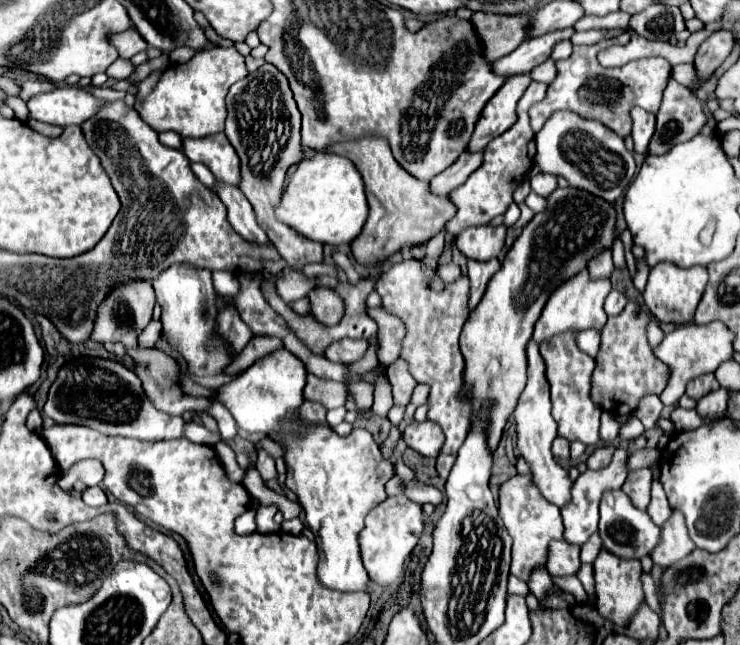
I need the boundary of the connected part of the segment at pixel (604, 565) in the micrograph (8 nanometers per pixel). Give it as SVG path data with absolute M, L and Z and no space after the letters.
M605 548L599 550L599 556L593 562L593 576L595 576L595 590L597 590L597 610L601 616L613 620L619 626L627 626L627 622L631 620L631 616L635 614L635 610L639 608L643 596L641 590L641 562L631 558L619 558L611 552L607 552Z

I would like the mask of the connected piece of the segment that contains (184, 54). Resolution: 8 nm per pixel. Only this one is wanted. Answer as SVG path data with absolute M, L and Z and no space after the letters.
M181 46L181 48L175 48L175 50L169 54L169 58L171 58L171 62L181 64L181 62L191 60L197 52L201 52L201 50L195 50L195 48L189 48L189 46Z

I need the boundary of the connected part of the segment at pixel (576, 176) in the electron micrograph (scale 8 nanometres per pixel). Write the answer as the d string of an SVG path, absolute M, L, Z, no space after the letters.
M553 112L543 128L535 134L535 142L535 164L541 172L563 176L569 186L581 188L607 202L615 202L619 196L623 196L633 180L635 160L633 154L625 148L625 142L605 124L583 118L577 112Z

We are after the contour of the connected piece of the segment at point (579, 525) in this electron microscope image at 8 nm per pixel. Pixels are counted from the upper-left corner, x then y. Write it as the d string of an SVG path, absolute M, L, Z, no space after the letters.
M617 448L615 454L613 454L613 460L607 468L603 470L585 470L583 474L579 474L579 478L573 482L573 488L571 488L571 500L569 504L565 504L561 508L561 516L563 516L563 524L565 524L565 540L571 542L571 544L585 544L589 540L589 536L593 532L597 532L597 506L599 506L599 500L603 496L603 492L607 490L619 490L623 486L627 478L627 461L629 454L625 448Z

